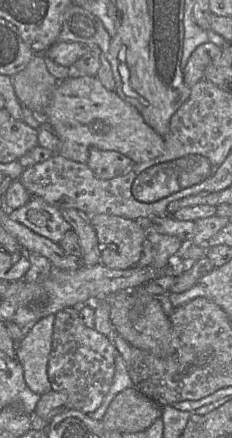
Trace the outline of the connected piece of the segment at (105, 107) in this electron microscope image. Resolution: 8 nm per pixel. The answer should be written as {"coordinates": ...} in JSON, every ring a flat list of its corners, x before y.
{"coordinates":[[96,76,66,78,60,82,45,112,45,120,60,140,56,154,86,164,92,148,117,151,135,164,163,155,165,141,131,104,107,90]]}

